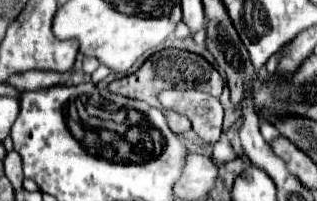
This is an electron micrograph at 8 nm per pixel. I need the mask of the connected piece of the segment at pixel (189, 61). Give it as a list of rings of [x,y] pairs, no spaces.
[[[164,49],[156,55],[152,55],[136,73],[132,73],[124,79],[112,81],[108,85],[108,91],[112,91],[112,93],[146,101],[158,109],[164,109],[158,101],[158,93],[164,89],[198,89],[198,91],[210,93],[214,97],[220,97],[224,91],[224,79],[202,55],[182,51],[182,49]]]

